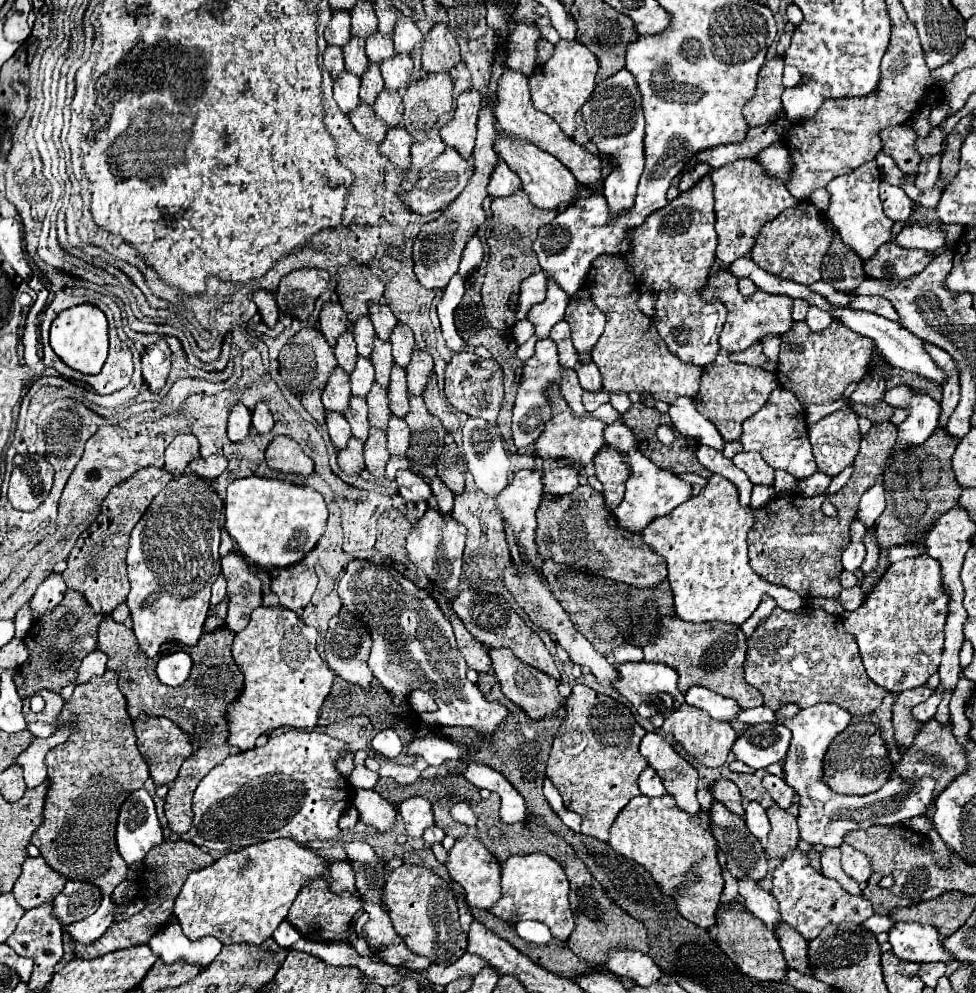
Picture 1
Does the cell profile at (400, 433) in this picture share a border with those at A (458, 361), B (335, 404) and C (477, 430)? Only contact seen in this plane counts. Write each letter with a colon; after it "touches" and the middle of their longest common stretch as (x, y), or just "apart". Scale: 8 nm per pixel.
A: apart
B: apart
C: apart

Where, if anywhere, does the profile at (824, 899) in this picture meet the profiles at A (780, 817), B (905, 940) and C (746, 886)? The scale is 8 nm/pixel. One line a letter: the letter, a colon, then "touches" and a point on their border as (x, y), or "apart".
A: touches (789, 852)
B: apart
C: touches (777, 906)

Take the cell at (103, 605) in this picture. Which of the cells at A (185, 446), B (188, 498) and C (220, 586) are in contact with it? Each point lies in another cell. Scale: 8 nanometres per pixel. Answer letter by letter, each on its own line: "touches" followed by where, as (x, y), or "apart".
A: touches (169, 471)
B: touches (126, 567)
C: apart

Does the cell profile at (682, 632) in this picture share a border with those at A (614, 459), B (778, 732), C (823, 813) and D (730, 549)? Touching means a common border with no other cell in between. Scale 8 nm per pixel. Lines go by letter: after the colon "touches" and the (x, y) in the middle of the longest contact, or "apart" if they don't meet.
A: apart
B: apart
C: touches (753, 707)
D: touches (706, 621)

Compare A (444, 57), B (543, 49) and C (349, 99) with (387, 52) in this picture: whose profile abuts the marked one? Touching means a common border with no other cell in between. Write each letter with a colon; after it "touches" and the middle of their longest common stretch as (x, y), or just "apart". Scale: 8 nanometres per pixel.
A: apart
B: apart
C: apart

